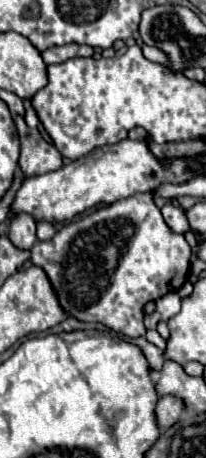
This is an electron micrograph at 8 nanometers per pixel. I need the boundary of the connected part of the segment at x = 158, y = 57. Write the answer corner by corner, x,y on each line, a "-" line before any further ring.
144,44
142,46
142,52
145,58
149,59
150,61
166,65
168,62
167,55
162,52
158,47
148,46

